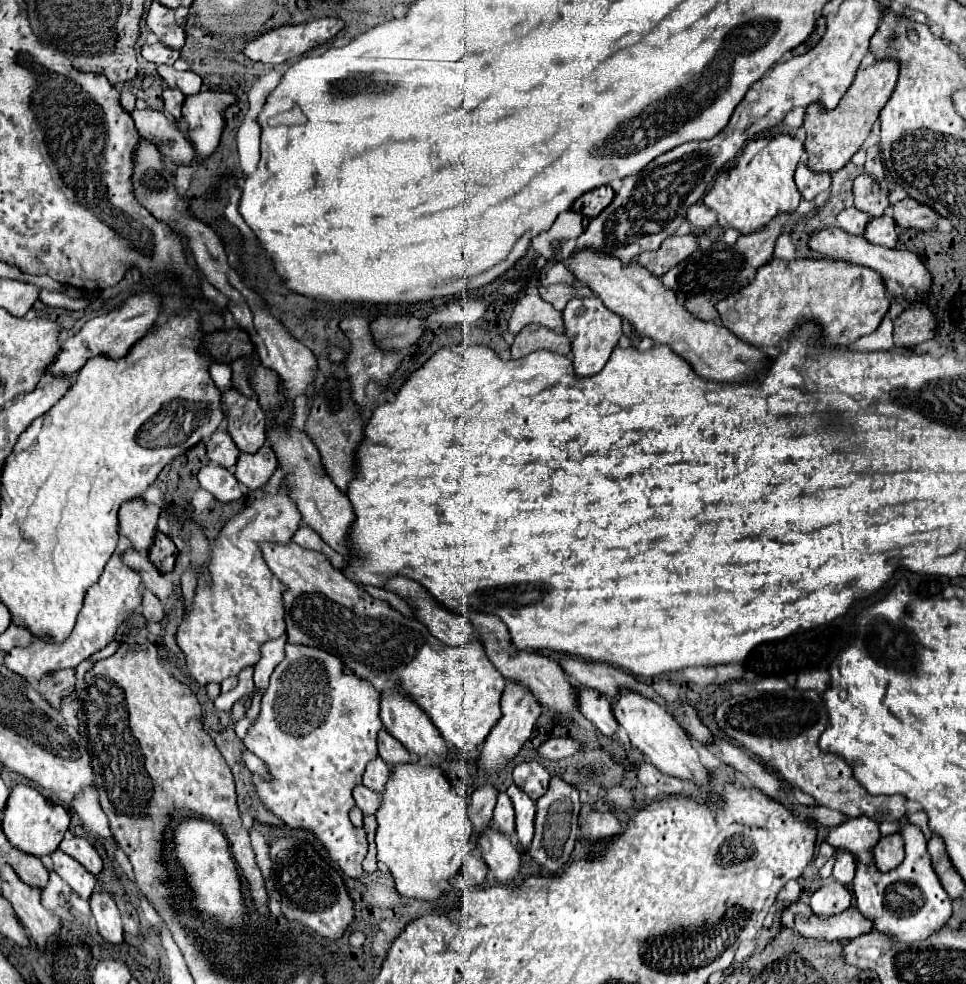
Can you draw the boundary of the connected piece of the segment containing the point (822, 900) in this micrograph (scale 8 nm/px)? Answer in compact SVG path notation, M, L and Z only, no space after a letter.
M830 881L814 891L810 897L810 907L818 915L838 915L850 907L850 891L840 881Z

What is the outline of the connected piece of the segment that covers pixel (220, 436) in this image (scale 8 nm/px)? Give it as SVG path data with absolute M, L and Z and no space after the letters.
M216 431L212 435L212 439L206 443L206 449L208 449L208 459L226 469L234 467L238 461L238 455L240 455L238 447L228 437L228 433L220 433L220 431Z

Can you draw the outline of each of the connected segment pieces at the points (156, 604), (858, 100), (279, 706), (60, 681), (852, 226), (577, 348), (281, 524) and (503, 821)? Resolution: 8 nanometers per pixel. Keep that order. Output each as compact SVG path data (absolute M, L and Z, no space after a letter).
M142 589L142 615L146 617L146 621L162 621L164 619L164 607L160 603L160 599L150 591L150 589Z
M878 59L876 63L868 67L860 67L856 73L854 83L846 91L846 95L840 99L838 107L834 111L828 111L826 107L818 103L810 103L804 117L804 129L806 129L806 151L808 151L808 167L812 171L838 171L842 169L850 157L860 149L860 145L866 141L874 121L880 115L880 109L890 99L896 79L898 79L900 63L896 59Z
M286 643L286 655L276 665L270 675L270 687L262 695L260 717L254 727L244 737L244 745L258 755L272 773L272 781L264 781L254 775L256 791L262 803L282 819L288 827L308 829L312 831L326 847L332 861L340 865L340 869L348 877L362 877L362 859L368 851L366 831L354 827L348 819L348 811L354 807L352 789L362 781L362 771L366 763L378 757L376 739L382 729L382 721L378 715L380 693L372 687L370 681L360 679L356 675L344 673L344 663L318 647L304 647Z
M64 669L54 673L52 677L44 677L38 683L38 691L54 705L60 707L60 701L64 695L70 695L76 689L76 671Z
M850 207L850 209L842 209L836 217L836 225L852 235L862 235L866 223L868 223L870 215L864 213L864 211L858 211L856 207Z
M594 295L570 299L564 309L564 321L566 321L566 335L572 341L572 361L576 373L582 377L596 375L606 365L610 353L618 345L618 339L622 337L622 317L606 309L602 299Z
M280 485L276 493L254 499L220 531L208 565L212 583L208 585L204 579L198 583L194 607L178 627L178 647L186 655L188 671L200 685L222 683L246 665L256 665L260 647L284 633L282 593L286 585L264 563L260 543L292 543L300 521L296 503L290 499L286 485Z
M506 793L498 795L498 803L494 809L494 825L506 835L514 835L514 807Z

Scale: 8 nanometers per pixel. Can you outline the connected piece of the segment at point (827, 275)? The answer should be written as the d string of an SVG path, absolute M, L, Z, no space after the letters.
M772 259L768 265L760 267L756 279L726 299L718 302L716 310L719 312L720 321L726 329L730 329L738 339L752 343L752 345L768 345L780 347L780 341L786 341L788 335L796 329L798 323L814 319L820 321L824 327L824 339L832 345L852 345L856 339L872 333L882 323L884 315L890 309L890 297L886 293L884 281L880 273L870 271L868 267L844 263L840 259Z

